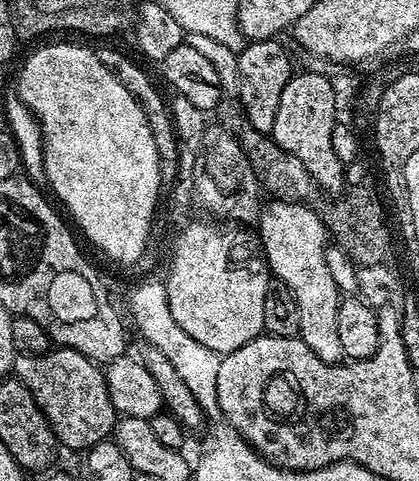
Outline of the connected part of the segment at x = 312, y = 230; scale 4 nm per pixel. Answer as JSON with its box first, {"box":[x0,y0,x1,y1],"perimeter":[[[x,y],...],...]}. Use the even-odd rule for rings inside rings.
{"box":[258,201,344,363],"perimeter":[[[304,201],[265,202],[258,220],[258,235],[262,240],[262,254],[268,261],[269,272],[280,279],[294,293],[298,301],[298,338],[322,361],[340,363],[344,359],[338,337],[338,309],[342,294],[330,275],[326,263],[326,223]]]}

